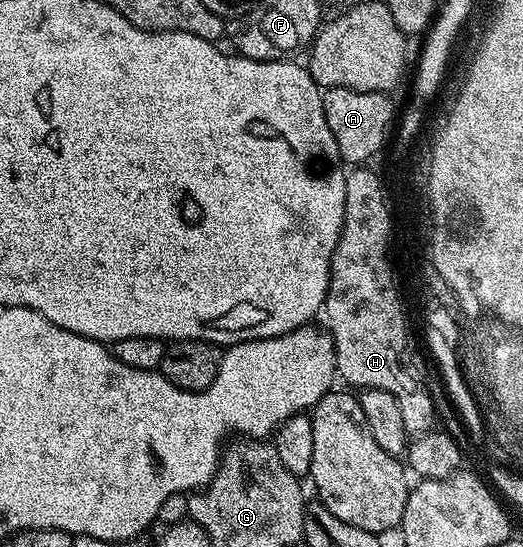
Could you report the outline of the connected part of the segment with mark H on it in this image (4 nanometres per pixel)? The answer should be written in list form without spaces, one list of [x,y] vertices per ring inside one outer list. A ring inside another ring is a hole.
[[[345,176],[345,216],[339,241],[335,245],[335,253],[331,257],[329,270],[329,288],[325,294],[323,308],[324,326],[333,338],[337,375],[345,378],[353,389],[383,389],[391,393],[399,401],[399,410],[403,412],[405,433],[410,437],[423,435],[434,430],[433,399],[431,391],[419,385],[409,367],[403,369],[402,359],[402,322],[401,311],[398,310],[397,295],[394,294],[393,282],[389,276],[388,263],[385,261],[386,240],[388,238],[388,220],[383,217],[363,217],[359,207],[359,189],[355,189],[355,181]]]

